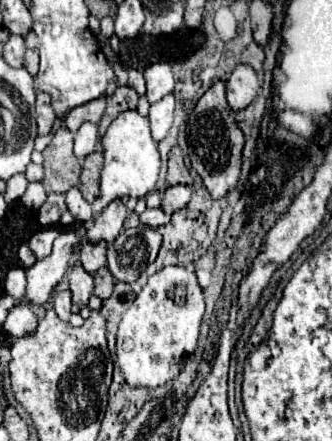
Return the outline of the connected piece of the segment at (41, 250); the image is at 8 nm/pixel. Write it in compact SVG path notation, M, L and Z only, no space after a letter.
M47 227L39 233L35 233L29 241L29 247L33 249L33 253L37 255L37 259L45 259L51 249L53 249L53 241L61 235L61 229L59 227Z

